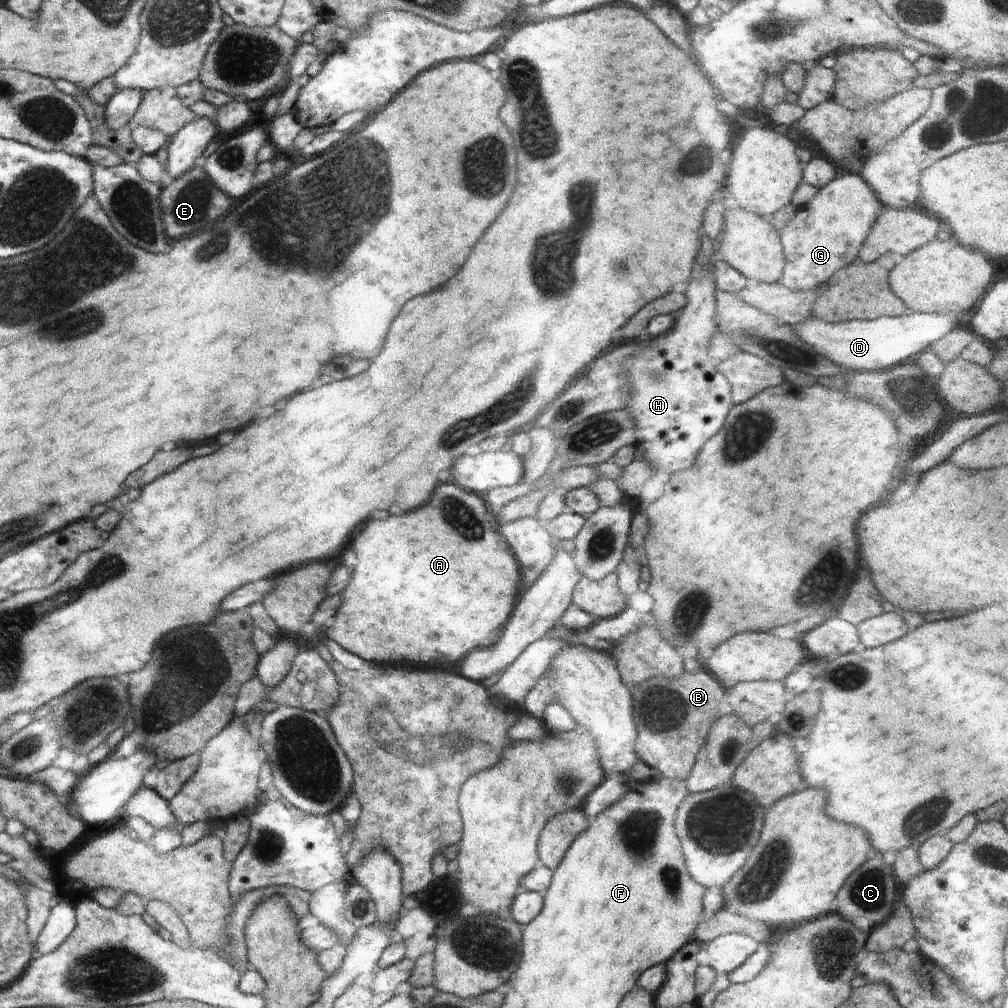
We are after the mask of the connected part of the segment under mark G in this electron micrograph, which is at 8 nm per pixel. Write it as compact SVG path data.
M848 172L836 176L828 186L824 186L804 210L798 212L798 216L786 230L778 233L786 254L780 282L796 290L816 288L818 284L826 282L836 270L850 264L884 206L858 174Z

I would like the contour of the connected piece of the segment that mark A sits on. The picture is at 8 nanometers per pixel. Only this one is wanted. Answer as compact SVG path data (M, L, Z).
M440 484L434 490L430 502L424 504L422 508L416 508L416 514L412 510L410 514L390 516L390 518L378 520L378 522L376 520L368 522L368 526L354 540L354 550L356 550L356 556L358 556L358 564L352 568L350 584L342 592L344 600L342 600L342 604L338 608L338 622L336 622L336 616L334 616L334 622L326 632L328 638L332 638L344 650L348 650L352 654L358 654L364 660L370 660L370 662L400 662L400 664L404 662L408 666L446 666L446 664L456 664L470 650L480 648L482 640L486 642L486 638L490 638L490 634L496 632L500 626L504 626L506 620L510 618L512 598L516 596L516 590L518 590L518 584L520 584L518 562L516 562L512 550L506 546L502 534L496 530L496 526L498 526L496 518L490 516L490 510L484 506L482 498L478 494L474 494L474 492L466 492L466 490L458 488L454 484Z

